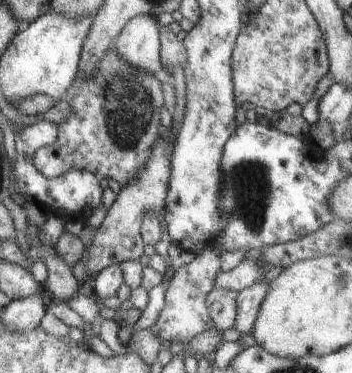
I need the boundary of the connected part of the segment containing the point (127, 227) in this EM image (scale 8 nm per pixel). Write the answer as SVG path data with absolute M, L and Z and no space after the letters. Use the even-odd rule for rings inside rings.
M158 139L158 145L154 149L148 167L132 183L122 187L104 223L100 225L100 229L96 229L94 243L88 249L88 263L86 263L88 273L98 275L100 271L106 271L106 267L110 265L124 263L124 261L138 261L144 255L146 239L142 233L142 225L150 217L162 219L162 215L168 213L166 205L170 195L172 173L174 173L174 145L168 145L164 139Z

